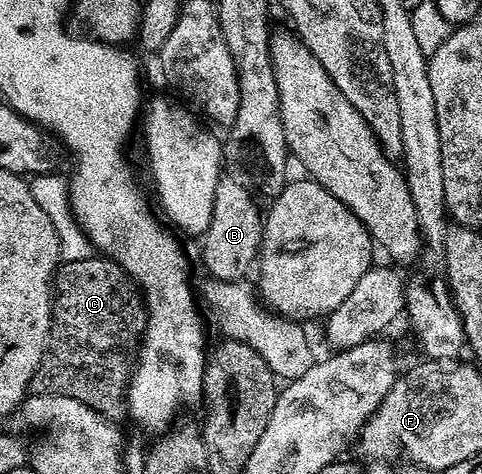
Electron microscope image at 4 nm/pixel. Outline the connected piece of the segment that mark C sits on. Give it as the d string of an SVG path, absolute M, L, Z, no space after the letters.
M93 257L61 262L56 268L52 297L52 340L40 368L34 373L31 390L38 395L54 393L58 397L74 397L82 405L90 405L99 415L120 421L126 415L128 383L136 370L145 322L146 304L141 292L115 259Z

